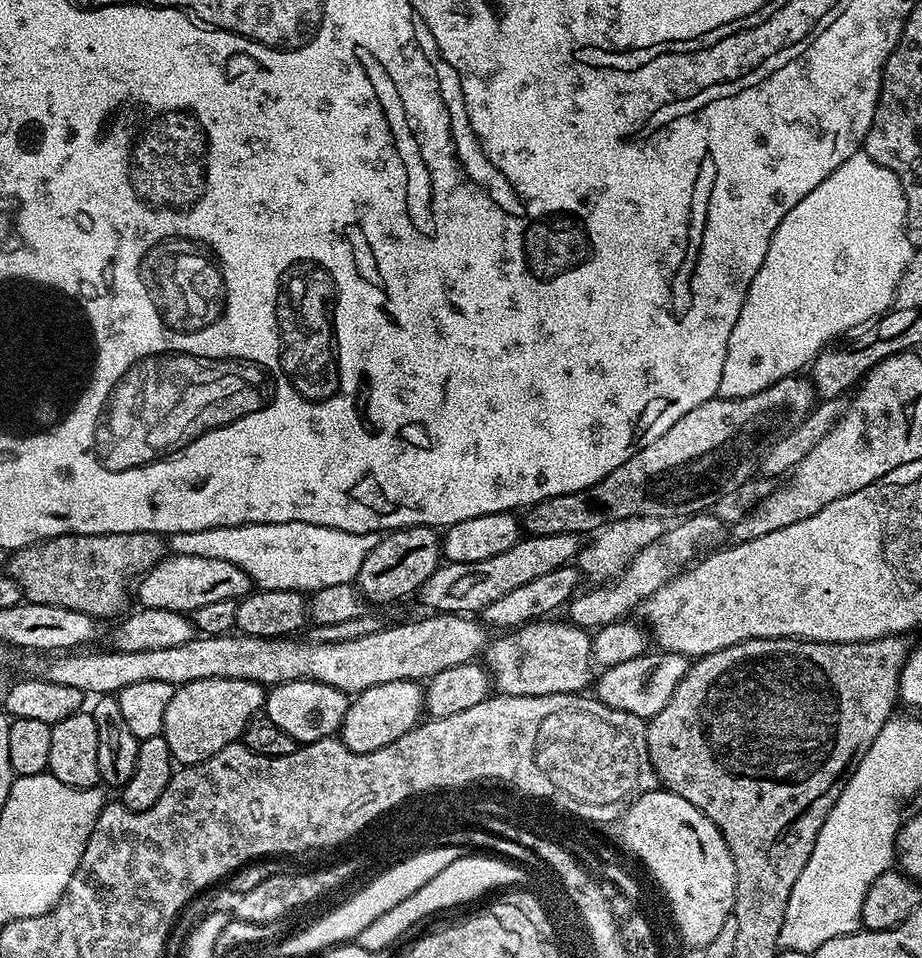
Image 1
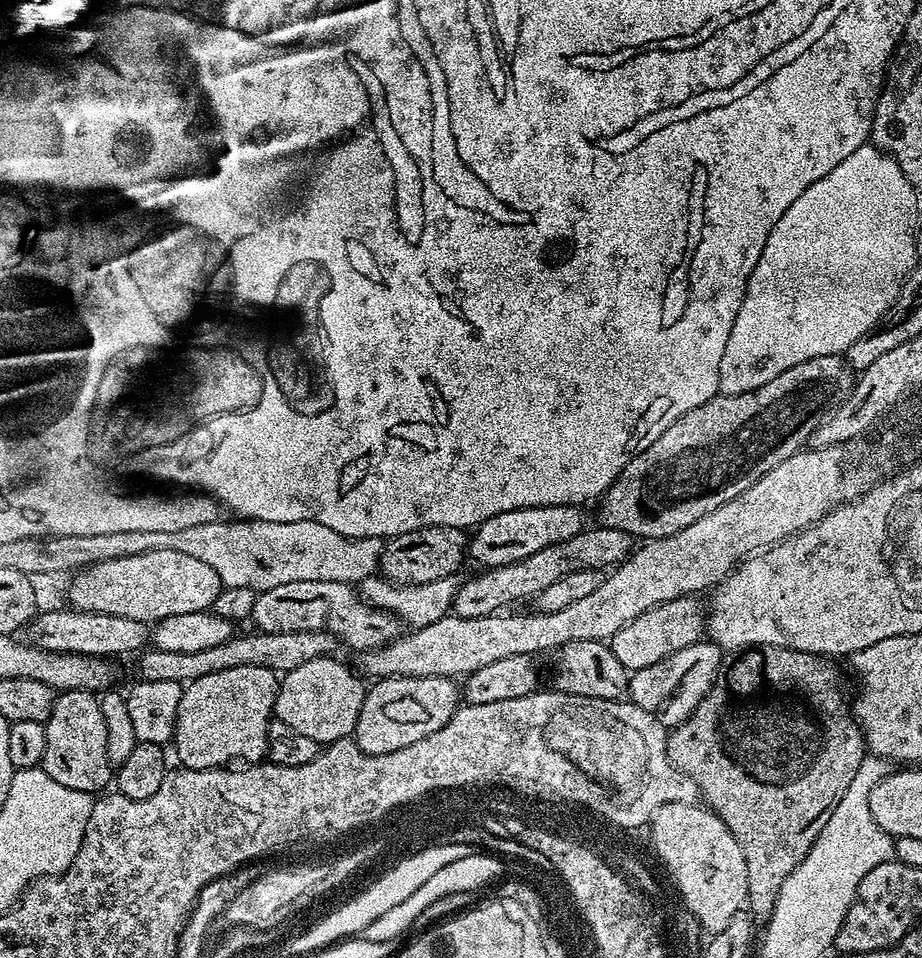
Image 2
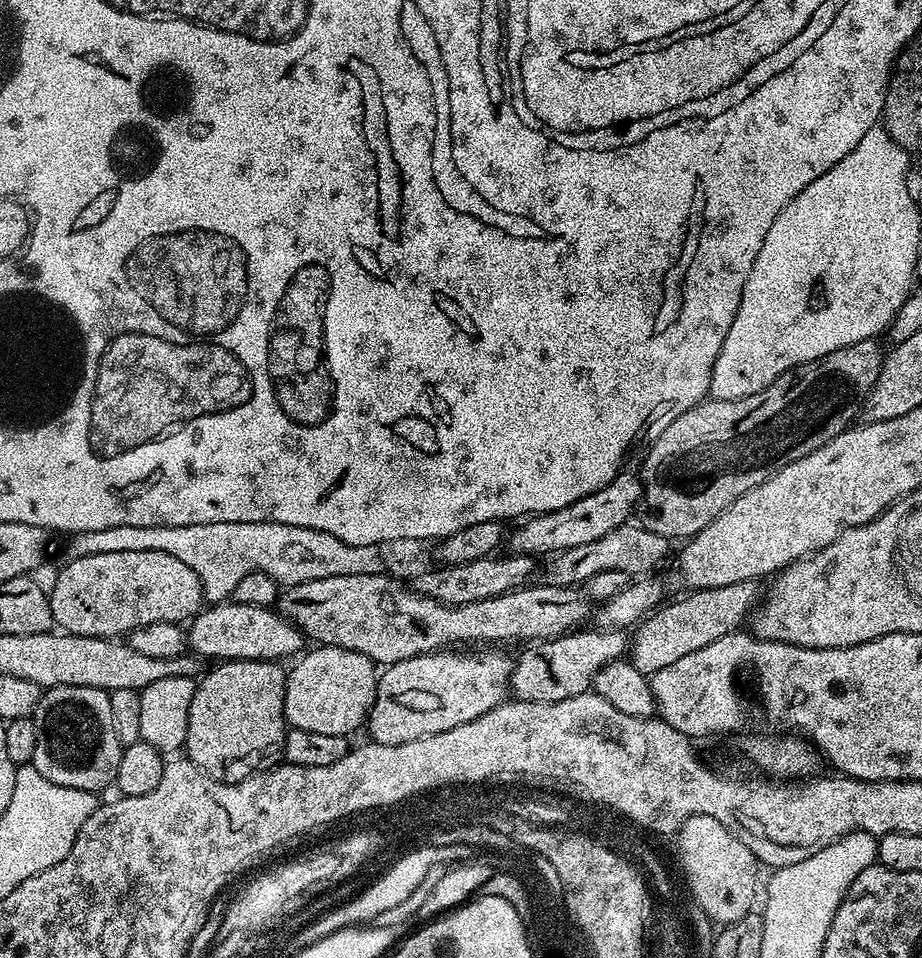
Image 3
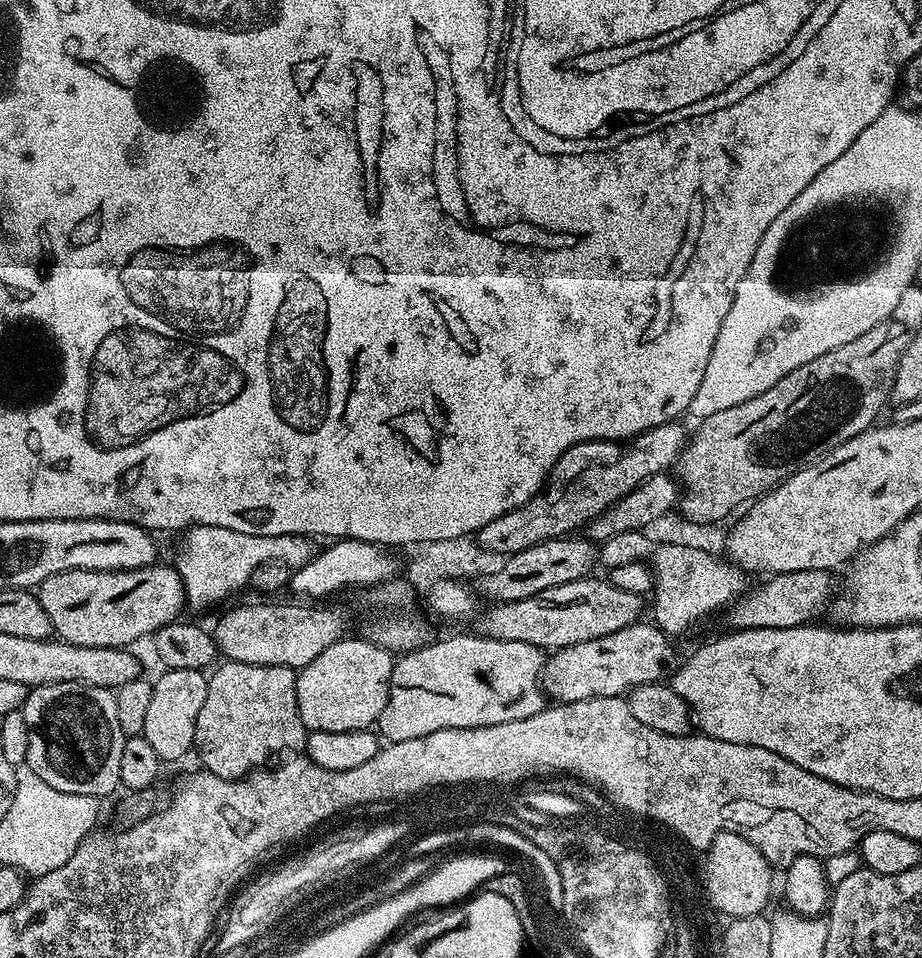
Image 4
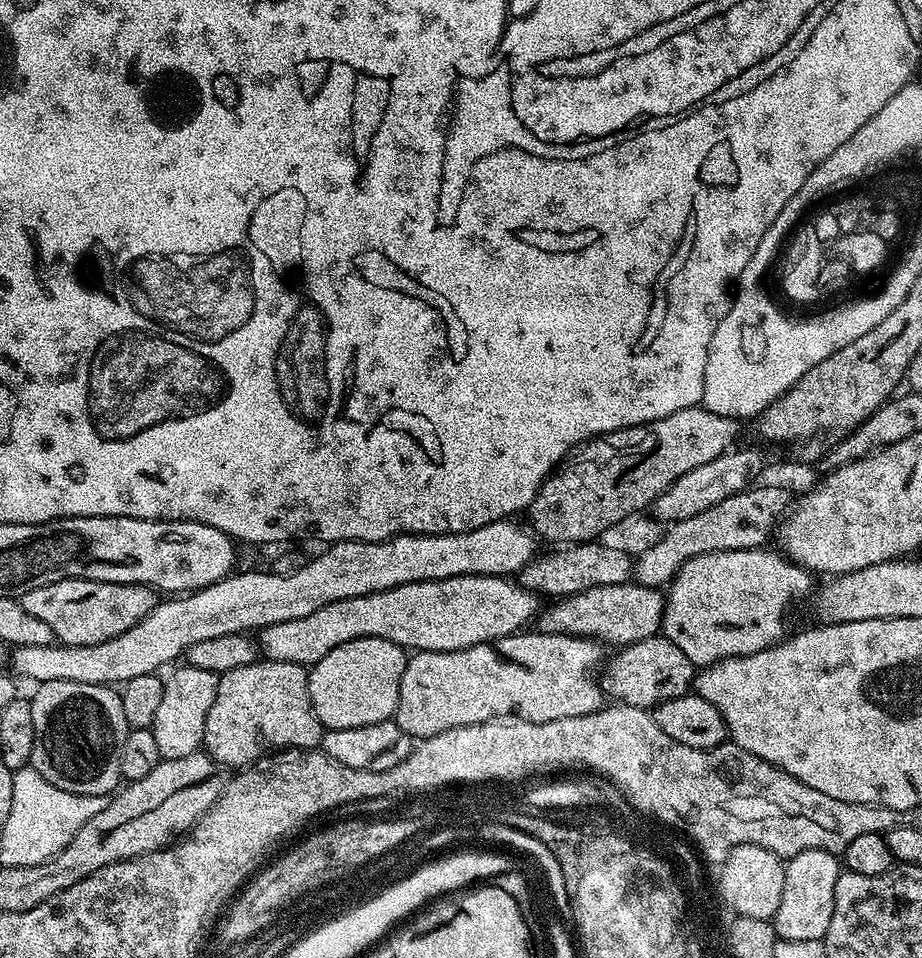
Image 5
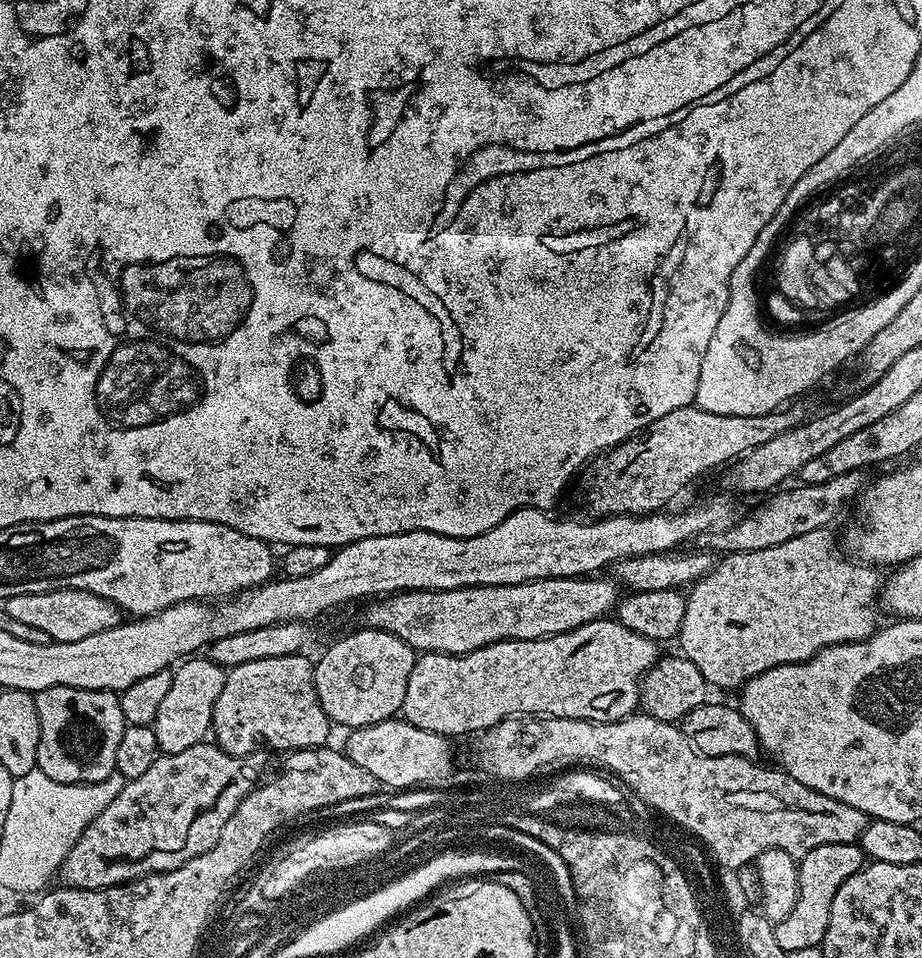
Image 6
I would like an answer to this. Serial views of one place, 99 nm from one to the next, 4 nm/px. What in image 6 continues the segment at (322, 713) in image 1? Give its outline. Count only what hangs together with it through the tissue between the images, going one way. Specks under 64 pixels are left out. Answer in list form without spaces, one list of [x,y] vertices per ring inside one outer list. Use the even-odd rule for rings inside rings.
[[[366,627],[359,631],[334,641],[312,669],[322,710],[333,725],[341,724],[344,730],[393,719],[403,709],[410,670],[418,659],[416,649],[394,634]]]

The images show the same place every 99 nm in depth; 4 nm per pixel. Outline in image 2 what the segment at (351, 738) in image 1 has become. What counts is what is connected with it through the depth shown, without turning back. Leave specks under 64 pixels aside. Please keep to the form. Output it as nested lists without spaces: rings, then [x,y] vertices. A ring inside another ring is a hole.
[[[386,676],[373,684],[364,693],[354,733],[356,745],[371,756],[394,754],[402,746],[422,742],[426,734],[442,730],[462,704],[457,681],[446,676]]]

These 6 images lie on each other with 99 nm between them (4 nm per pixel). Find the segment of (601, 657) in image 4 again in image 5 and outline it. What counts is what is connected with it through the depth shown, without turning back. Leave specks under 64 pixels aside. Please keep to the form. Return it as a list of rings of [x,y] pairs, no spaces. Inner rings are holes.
[[[657,634],[642,642],[625,644],[617,652],[620,653],[602,668],[602,687],[613,701],[651,710],[670,698],[689,695],[694,684],[694,665],[664,635]]]

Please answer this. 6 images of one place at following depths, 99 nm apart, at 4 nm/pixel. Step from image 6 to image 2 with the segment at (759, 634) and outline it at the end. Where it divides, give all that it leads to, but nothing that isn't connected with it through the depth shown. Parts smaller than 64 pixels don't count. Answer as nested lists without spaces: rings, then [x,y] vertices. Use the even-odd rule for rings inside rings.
[[[585,527],[583,532],[574,534],[574,538],[566,538],[554,546],[546,546],[546,550],[538,550],[538,554],[530,554],[530,558],[522,558],[522,562],[510,562],[510,566],[485,568],[477,571],[477,576],[465,579],[460,589],[454,594],[452,612],[462,618],[482,618],[499,613],[507,604],[516,604],[519,600],[531,601],[546,586],[558,582],[558,578],[566,578],[566,574],[574,574],[576,570],[611,569],[627,560],[634,548],[633,537],[622,530]]]

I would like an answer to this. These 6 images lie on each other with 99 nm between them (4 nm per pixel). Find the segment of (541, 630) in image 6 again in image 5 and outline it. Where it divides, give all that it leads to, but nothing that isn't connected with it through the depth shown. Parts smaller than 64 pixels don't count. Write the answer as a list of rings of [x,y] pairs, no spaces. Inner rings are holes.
[[[455,576],[426,582],[410,582],[382,590],[374,594],[362,594],[358,598],[342,598],[342,602],[330,602],[306,618],[293,618],[290,622],[274,622],[274,626],[259,629],[258,648],[269,660],[294,662],[311,666],[326,658],[334,646],[342,642],[354,642],[358,638],[386,638],[399,648],[417,652],[453,652],[470,646],[491,644],[507,636],[515,636],[527,629],[542,611],[541,597],[526,590],[519,582],[503,576]]]

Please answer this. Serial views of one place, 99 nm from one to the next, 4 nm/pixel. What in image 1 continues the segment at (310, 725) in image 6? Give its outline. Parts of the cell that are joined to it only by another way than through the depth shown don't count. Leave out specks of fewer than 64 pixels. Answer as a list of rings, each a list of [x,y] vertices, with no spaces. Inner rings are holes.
[[[202,678],[179,685],[166,706],[162,735],[177,765],[200,764],[218,750],[237,743],[246,726],[264,707],[265,685],[242,678]]]

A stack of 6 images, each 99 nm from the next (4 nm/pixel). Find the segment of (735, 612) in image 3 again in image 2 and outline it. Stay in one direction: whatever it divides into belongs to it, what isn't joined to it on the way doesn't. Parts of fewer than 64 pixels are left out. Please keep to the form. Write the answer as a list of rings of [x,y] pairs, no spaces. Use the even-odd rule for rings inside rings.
[[[695,595],[679,596],[670,602],[650,606],[650,610],[646,610],[646,614],[638,614],[634,622],[626,622],[626,626],[622,626],[622,630],[618,630],[618,634],[614,634],[610,641],[614,658],[618,658],[618,662],[622,662],[629,673],[634,673],[646,666],[654,666],[654,662],[662,662],[662,658],[670,658],[670,654],[678,654],[678,650],[686,650],[686,646],[701,643],[706,636],[706,608],[696,600],[699,599]]]

